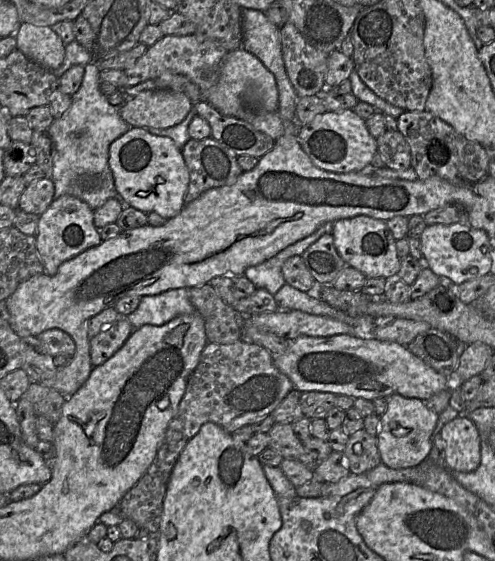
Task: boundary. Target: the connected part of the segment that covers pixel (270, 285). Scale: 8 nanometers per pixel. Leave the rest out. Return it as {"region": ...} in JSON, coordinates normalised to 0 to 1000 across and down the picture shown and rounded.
{"region":[[[675,396],[651,399],[628,419],[584,437],[554,458],[535,463],[515,474],[503,476],[493,492],[503,497],[517,515],[535,515],[545,524],[556,526],[576,506],[570,488],[574,467],[592,456],[608,456],[612,449],[655,417],[671,417]]]}

